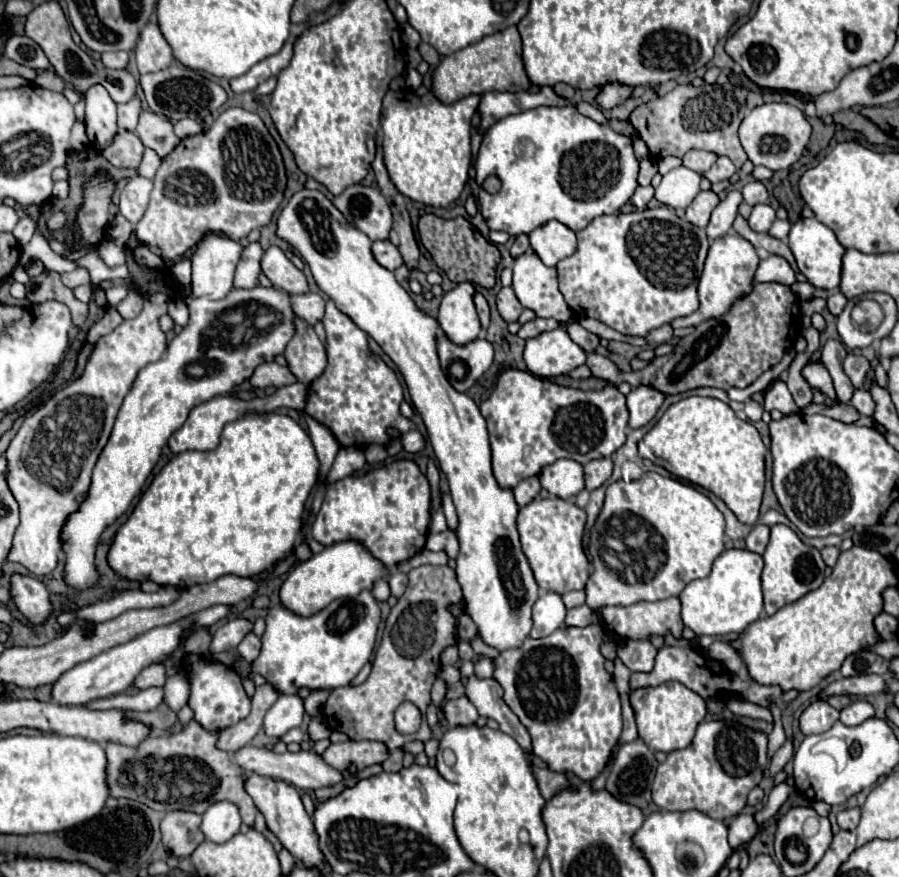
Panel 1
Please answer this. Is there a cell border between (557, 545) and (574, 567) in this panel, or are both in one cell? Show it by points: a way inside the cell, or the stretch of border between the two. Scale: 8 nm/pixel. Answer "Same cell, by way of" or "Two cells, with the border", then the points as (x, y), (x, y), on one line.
Same cell, by way of (568, 558)

